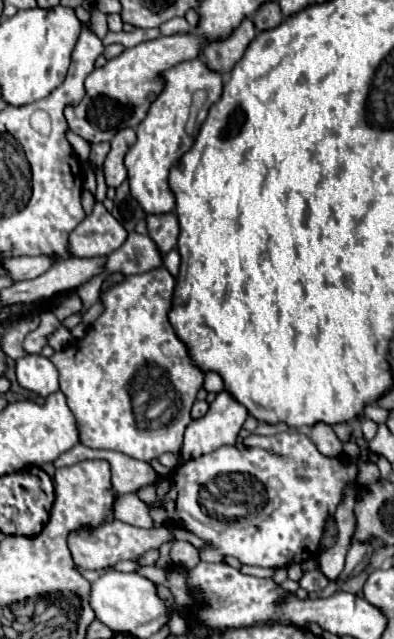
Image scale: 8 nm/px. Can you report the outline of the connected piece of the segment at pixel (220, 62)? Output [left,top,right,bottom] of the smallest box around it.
[203,18,257,74]

